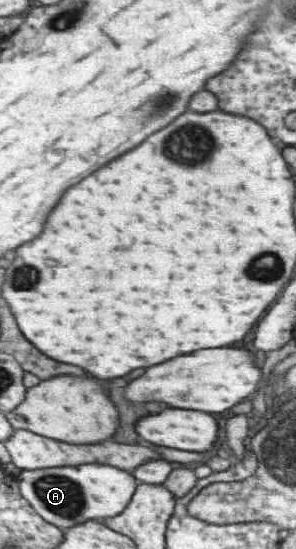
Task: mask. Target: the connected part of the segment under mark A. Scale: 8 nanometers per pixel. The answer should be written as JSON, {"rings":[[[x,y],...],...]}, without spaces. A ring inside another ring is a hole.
{"rings":[[[88,463],[80,467],[22,470],[17,481],[20,493],[30,501],[36,511],[58,527],[74,527],[86,523],[88,519],[116,517],[126,510],[138,487],[134,475],[130,475],[128,471],[98,463]],[[94,483],[98,483],[98,487],[94,487]]]}

